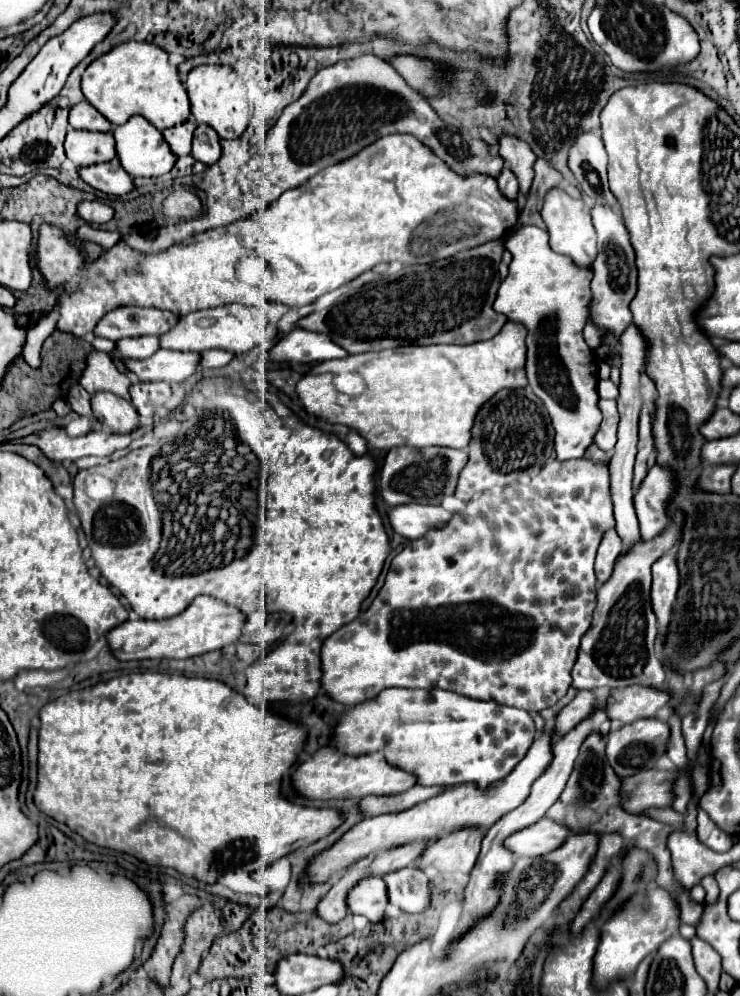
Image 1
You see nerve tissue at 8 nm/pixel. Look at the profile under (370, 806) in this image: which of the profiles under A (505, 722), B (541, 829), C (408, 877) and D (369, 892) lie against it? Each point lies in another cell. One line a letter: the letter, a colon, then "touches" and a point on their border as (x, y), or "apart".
A: touches (431, 785)
B: apart
C: apart
D: apart

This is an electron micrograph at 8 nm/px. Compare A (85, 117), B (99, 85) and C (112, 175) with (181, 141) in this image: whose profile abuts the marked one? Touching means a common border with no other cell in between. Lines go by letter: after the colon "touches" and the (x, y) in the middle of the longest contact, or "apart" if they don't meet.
A: apart
B: touches (177, 125)
C: apart

